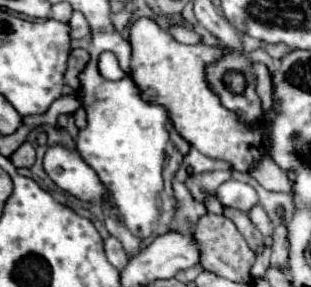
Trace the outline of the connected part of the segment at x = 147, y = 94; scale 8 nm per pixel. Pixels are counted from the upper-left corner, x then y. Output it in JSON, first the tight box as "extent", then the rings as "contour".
{"extent":[131,18,275,172],"contour":[[[139,18],[131,26],[131,78],[137,84],[141,98],[151,104],[159,104],[169,112],[175,130],[201,154],[229,162],[239,172],[251,172],[253,166],[267,154],[271,146],[267,134],[267,122],[275,116],[271,108],[271,74],[265,64],[251,62],[251,72],[255,74],[255,92],[261,98],[263,118],[253,124],[243,124],[233,110],[227,110],[217,92],[209,86],[205,72],[207,66],[221,60],[229,50],[225,46],[207,44],[181,44],[169,32],[161,30],[151,18]]]}

